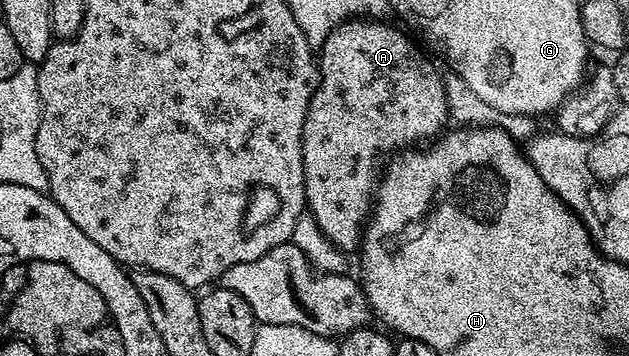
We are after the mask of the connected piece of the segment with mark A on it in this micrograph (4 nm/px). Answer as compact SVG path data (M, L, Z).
M364 18L359 22L348 22L331 32L326 42L318 50L318 83L315 85L312 101L302 126L302 170L304 171L304 203L314 222L321 228L322 234L336 248L345 254L352 254L360 247L362 229L371 213L374 203L374 193L382 175L382 165L389 154L399 153L409 146L431 141L445 131L449 123L448 99L444 89L444 76L436 73L436 68L395 28L392 24L384 24L380 18Z

